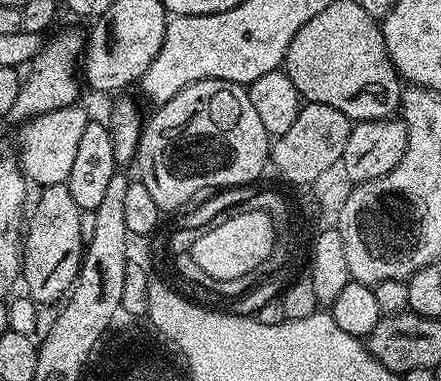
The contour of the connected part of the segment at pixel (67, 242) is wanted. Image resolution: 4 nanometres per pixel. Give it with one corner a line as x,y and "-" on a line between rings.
64,182
43,186
37,193
38,203
34,211
32,206
24,226
20,278
23,283
26,281
25,293
31,300
39,304
58,304
69,295
82,266
84,239
80,220
83,211

